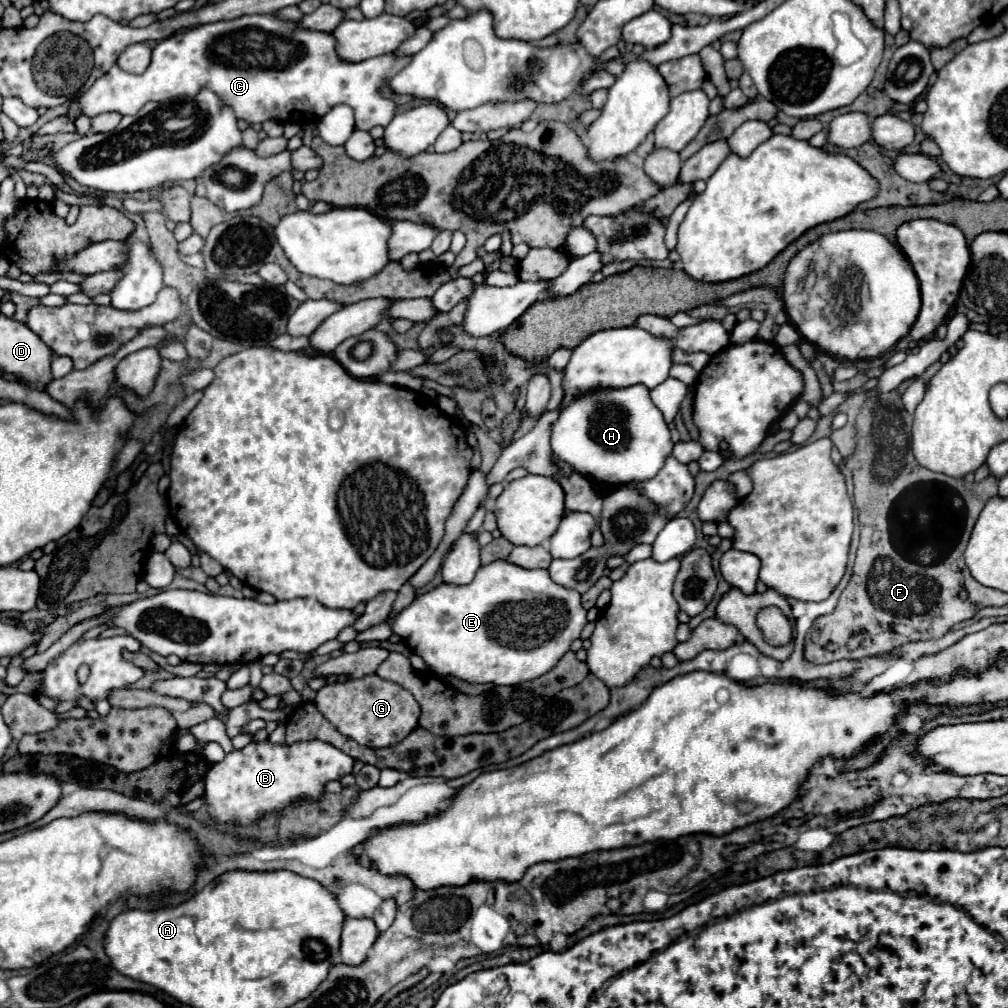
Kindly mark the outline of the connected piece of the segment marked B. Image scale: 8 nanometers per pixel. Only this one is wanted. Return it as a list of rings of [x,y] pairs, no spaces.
[[[268,740],[264,742],[250,742],[242,750],[228,752],[222,762],[216,762],[210,766],[210,770],[204,774],[204,794],[202,800],[208,806],[208,814],[222,822],[222,824],[252,824],[264,814],[276,812],[280,814],[284,808],[288,808],[292,802],[298,800],[320,800],[326,794],[326,784],[332,780],[340,780],[342,776],[352,772],[354,758],[338,750],[336,746],[322,742],[322,740],[308,740],[308,742],[296,742],[292,746],[288,744],[272,744]]]

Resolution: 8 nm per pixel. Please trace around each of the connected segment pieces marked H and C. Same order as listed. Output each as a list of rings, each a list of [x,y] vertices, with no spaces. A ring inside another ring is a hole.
[[[634,384],[628,388],[594,388],[566,404],[558,414],[558,420],[552,422],[550,428],[550,446],[554,458],[570,464],[576,472],[600,484],[602,488],[612,488],[634,480],[644,482],[654,478],[662,470],[664,460],[672,454],[674,448],[668,424],[664,422],[662,412],[650,400],[650,390],[644,384]]]
[[[278,14],[266,16],[240,16],[236,20],[204,24],[198,28],[188,28],[176,32],[166,40],[160,40],[152,50],[152,62],[142,74],[128,74],[118,66],[112,66],[100,80],[86,90],[78,102],[82,114],[96,116],[102,112],[120,112],[136,114],[146,102],[164,102],[178,96],[196,96],[202,88],[212,90],[222,104],[234,110],[236,118],[246,120],[248,124],[278,120],[278,122],[318,122],[334,106],[346,104],[354,110],[356,128],[370,130],[374,126],[388,126],[396,116],[396,102],[392,96],[384,96],[382,88],[412,60],[412,56],[382,54],[362,62],[348,62],[336,52],[336,38],[332,32],[316,32],[300,28],[292,20],[282,20]]]

